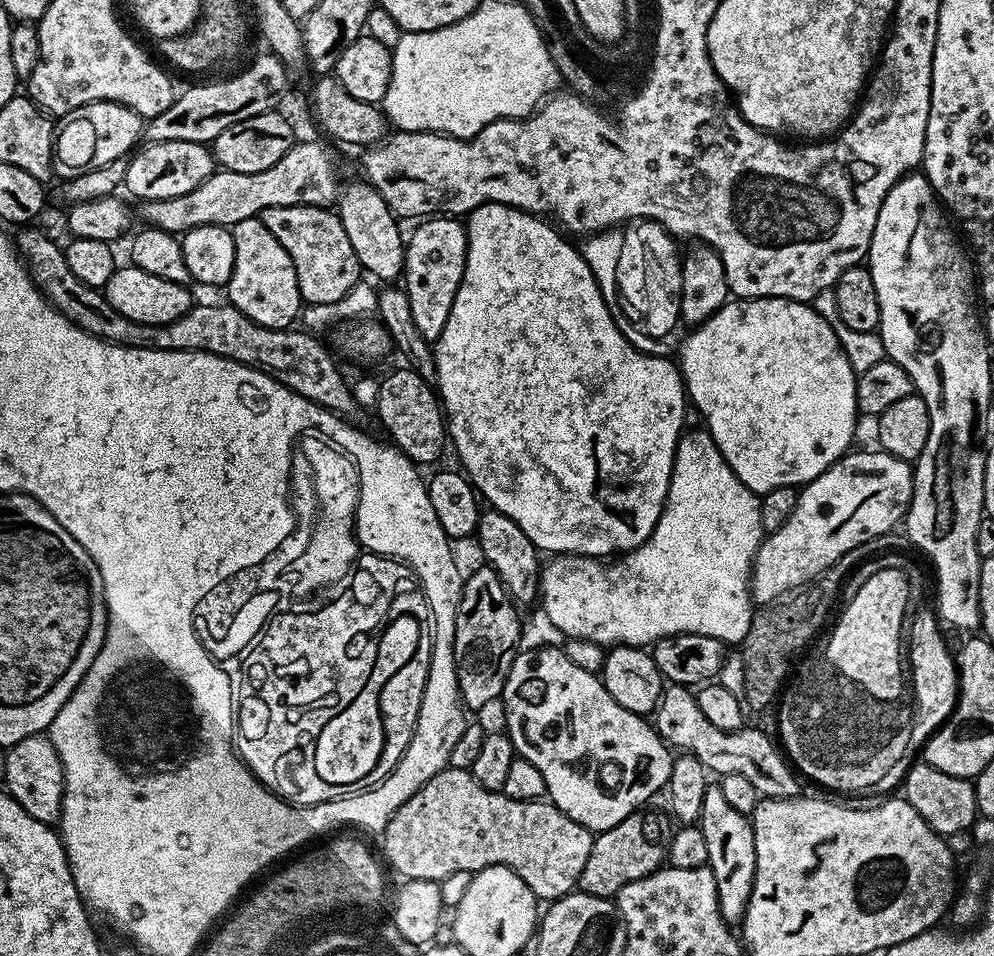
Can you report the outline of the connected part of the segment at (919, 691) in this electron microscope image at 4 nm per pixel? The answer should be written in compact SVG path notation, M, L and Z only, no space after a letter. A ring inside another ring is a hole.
M921 619L915 625L910 641L912 647L912 664L910 663L911 691L914 693L914 719L912 721L913 733L919 737L927 738L932 735L933 725L939 726L952 715L958 699L958 669L944 636L931 624ZM927 722L934 722L929 725Z

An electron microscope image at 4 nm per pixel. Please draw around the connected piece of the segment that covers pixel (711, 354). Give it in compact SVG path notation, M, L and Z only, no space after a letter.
M743 298L729 299L706 322L695 325L692 332L680 344L680 360L678 367L681 376L684 377L686 396L689 401L696 403L698 411L704 415L706 431L712 435L718 450L726 458L730 470L738 474L738 478L751 492L763 494L774 490L778 486L803 486L818 478L835 464L841 456L845 455L853 447L852 439L856 436L856 420L858 421L858 409L856 406L856 378L857 369L850 366L844 353L844 347L836 337L833 321L822 318L816 313L811 303L803 300L787 300L786 298L758 298L757 300L745 300Z

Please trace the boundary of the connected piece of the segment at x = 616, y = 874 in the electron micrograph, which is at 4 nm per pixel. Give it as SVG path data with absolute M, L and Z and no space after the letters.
M648 811L631 812L618 822L618 826L610 826L610 830L595 837L586 866L582 867L579 891L612 898L626 882L638 882L638 878L646 878L646 874L662 867L666 860L666 832L664 836L664 824L659 814Z

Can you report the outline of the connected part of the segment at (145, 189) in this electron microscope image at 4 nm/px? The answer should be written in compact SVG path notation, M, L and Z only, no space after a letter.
M148 142L128 160L123 187L128 188L129 194L137 196L137 201L140 202L178 198L178 194L190 194L190 190L194 190L194 186L206 182L206 178L212 175L213 171L212 149L208 144L199 144L198 142L158 142L153 144Z

